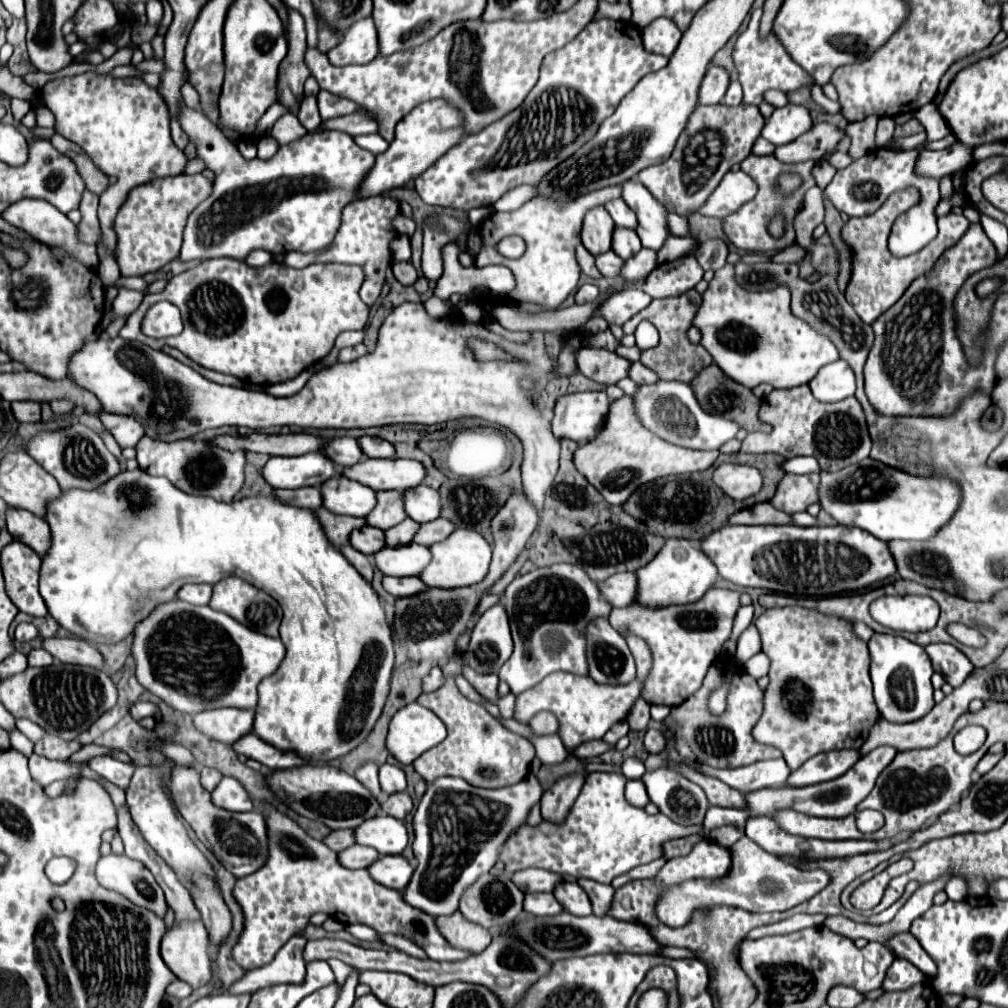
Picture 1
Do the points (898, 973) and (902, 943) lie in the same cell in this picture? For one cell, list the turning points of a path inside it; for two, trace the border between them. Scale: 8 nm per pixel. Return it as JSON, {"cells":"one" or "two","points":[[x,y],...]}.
{"cells":"two","points":[[898,959],[908,960],[913,966],[919,968],[923,974],[926,974],[928,979]]}

